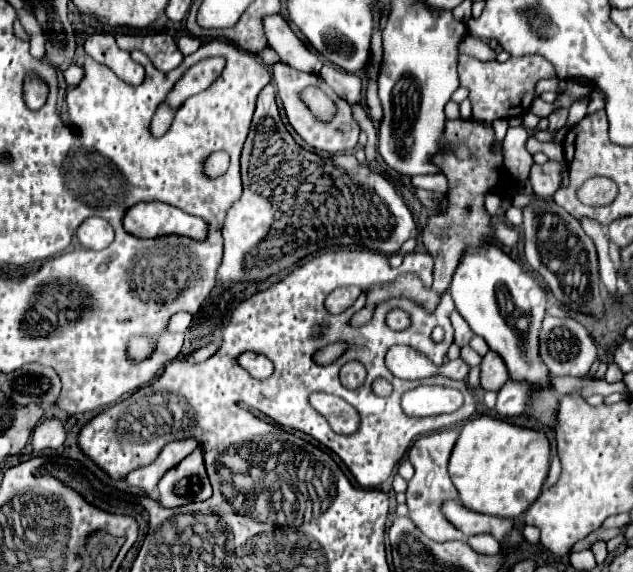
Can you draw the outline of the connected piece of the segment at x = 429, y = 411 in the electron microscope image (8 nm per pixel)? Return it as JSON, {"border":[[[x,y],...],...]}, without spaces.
{"border":[[[419,386],[401,398],[401,408],[407,416],[435,416],[455,412],[463,404],[459,390],[445,386]]]}

